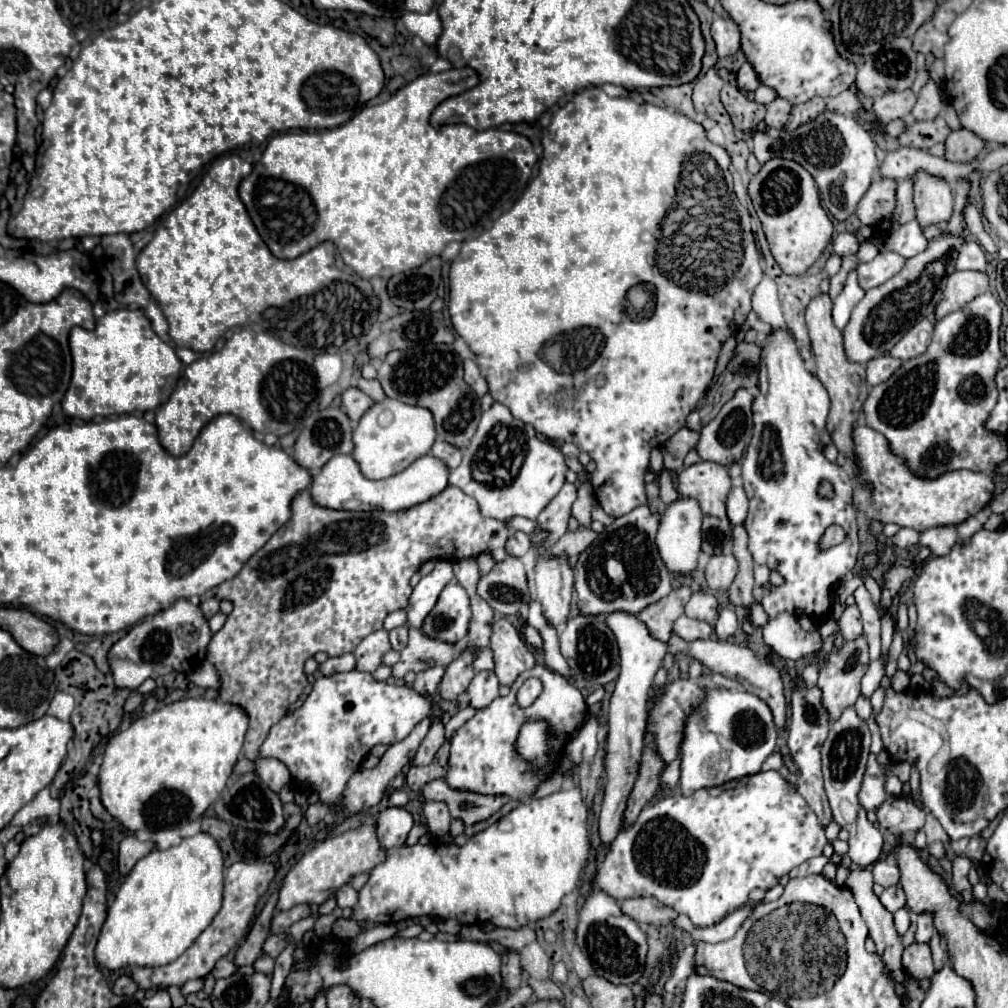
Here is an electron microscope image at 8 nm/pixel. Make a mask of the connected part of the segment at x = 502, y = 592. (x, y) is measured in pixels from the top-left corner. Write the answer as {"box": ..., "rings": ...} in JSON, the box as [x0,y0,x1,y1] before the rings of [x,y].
{"box":[478,556,532,614],"rings":[[[508,556],[504,562],[494,564],[490,574],[484,574],[480,578],[478,594],[498,614],[526,614],[528,604],[532,602],[532,594],[528,588],[528,574],[524,564],[514,556]]]}

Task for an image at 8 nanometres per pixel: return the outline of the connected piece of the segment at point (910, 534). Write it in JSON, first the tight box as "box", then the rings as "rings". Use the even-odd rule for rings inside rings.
{"box":[888,528,920,548],"rings":[[[900,528],[898,534],[894,534],[888,540],[888,546],[892,546],[892,548],[908,548],[908,546],[914,546],[918,542],[920,542],[920,532],[912,530],[912,528]]]}

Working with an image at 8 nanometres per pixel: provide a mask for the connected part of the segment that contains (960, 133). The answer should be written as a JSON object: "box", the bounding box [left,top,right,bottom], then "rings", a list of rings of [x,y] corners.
{"box":[946,128,984,162],"rings":[[[960,128],[952,130],[946,138],[946,160],[952,162],[968,162],[976,158],[984,148],[984,140],[978,138],[974,132]]]}

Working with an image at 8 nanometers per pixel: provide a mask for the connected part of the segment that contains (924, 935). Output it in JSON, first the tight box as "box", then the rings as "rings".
{"box":[916,912,934,942],"rings":[[[922,912],[916,916],[916,942],[928,942],[934,934],[934,916],[930,912]]]}

